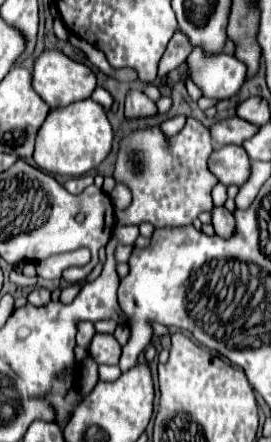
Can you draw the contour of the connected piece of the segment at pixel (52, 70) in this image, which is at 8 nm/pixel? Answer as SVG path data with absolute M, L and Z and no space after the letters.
M50 50L50 52L44 52L36 60L34 72L32 72L32 86L50 108L64 108L68 104L90 98L90 94L96 88L96 74L92 72L92 68L88 68L80 62L74 62L66 54Z

